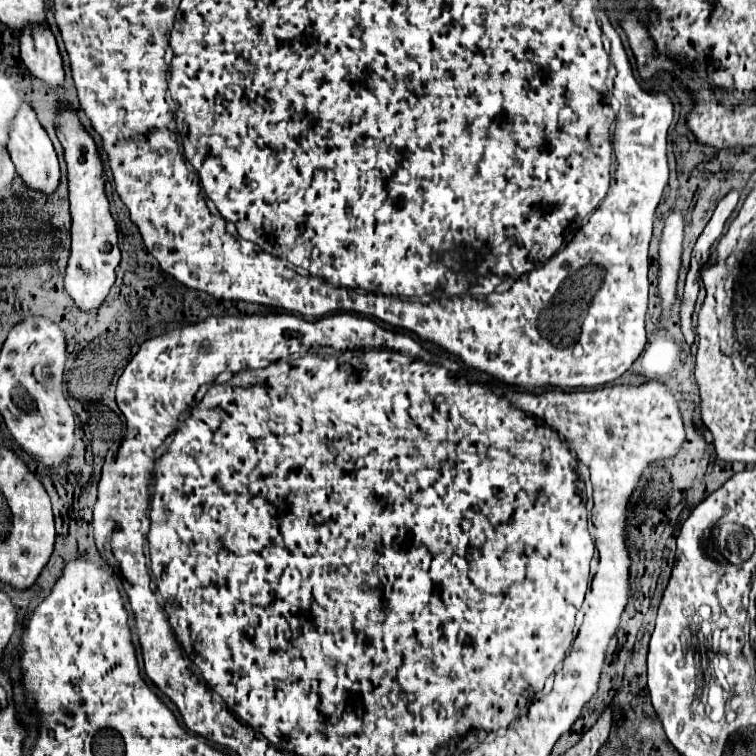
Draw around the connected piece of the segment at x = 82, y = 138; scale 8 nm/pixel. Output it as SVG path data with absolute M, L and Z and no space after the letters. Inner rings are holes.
M63 111L57 117L57 137L65 151L69 173L69 201L71 201L71 255L65 271L65 291L75 307L83 313L97 311L115 283L115 267L121 261L117 245L117 225L109 213L109 203L103 189L103 165L93 143L93 137L83 129L73 111Z

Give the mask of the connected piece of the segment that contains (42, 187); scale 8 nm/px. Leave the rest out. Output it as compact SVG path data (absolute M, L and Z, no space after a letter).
M31 105L21 107L21 111L17 113L17 119L13 119L13 127L9 131L7 151L9 151L11 161L13 161L17 173L23 179L27 189L37 191L37 193L47 195L47 197L57 193L59 183L61 183L61 167L59 167L59 161L57 161L57 153L53 149L49 135L45 133L41 123L37 121L37 115L31 109Z

